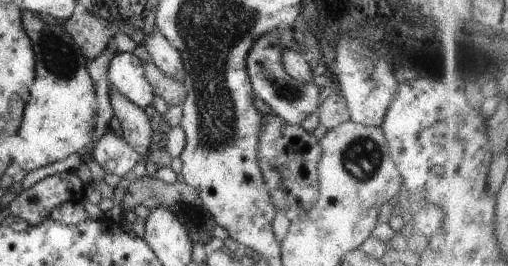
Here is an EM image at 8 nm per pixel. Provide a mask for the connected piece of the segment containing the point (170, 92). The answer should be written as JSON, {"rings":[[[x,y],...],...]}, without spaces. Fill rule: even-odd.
{"rings":[[[153,62],[143,64],[146,79],[152,85],[155,95],[162,97],[169,106],[181,104],[186,99],[187,89],[182,82],[177,82],[166,75]]]}

